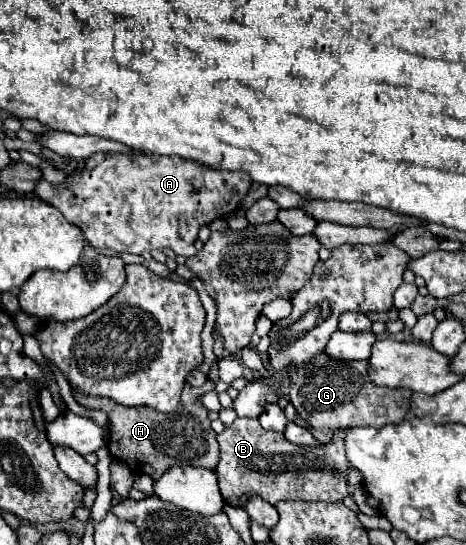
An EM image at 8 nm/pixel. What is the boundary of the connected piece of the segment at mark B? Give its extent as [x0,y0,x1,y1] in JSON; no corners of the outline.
[215,419,351,507]

